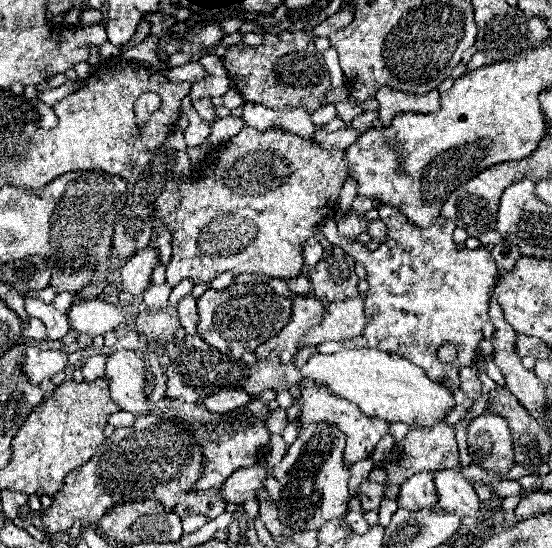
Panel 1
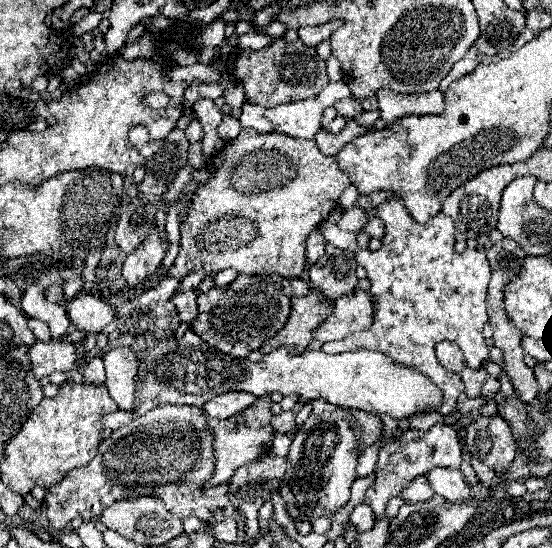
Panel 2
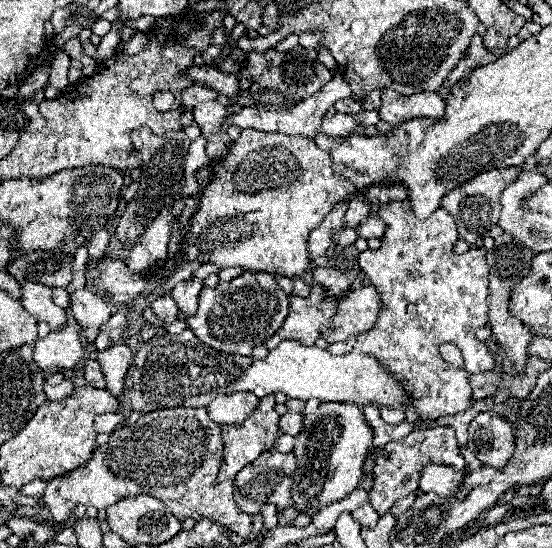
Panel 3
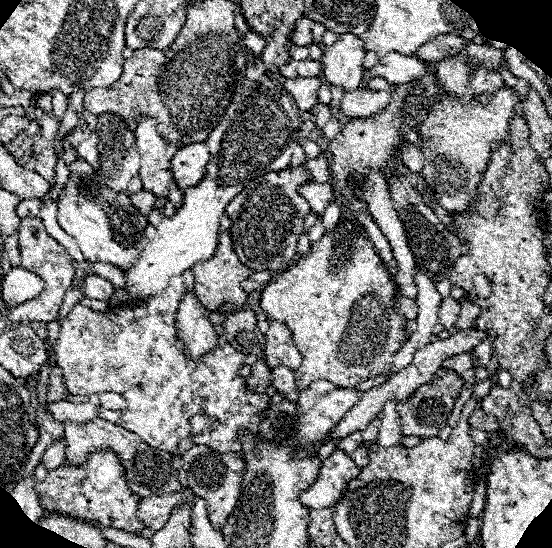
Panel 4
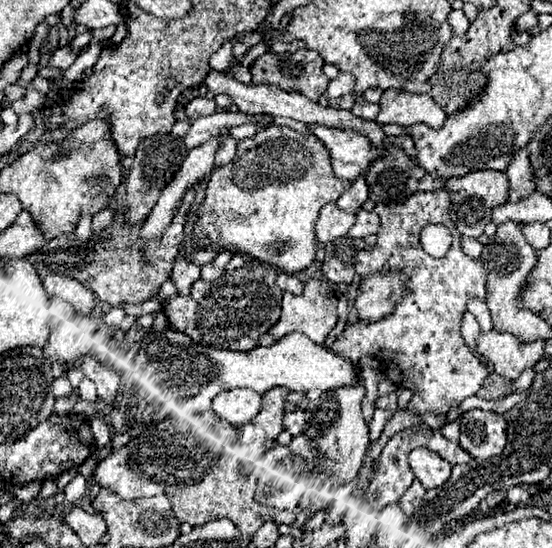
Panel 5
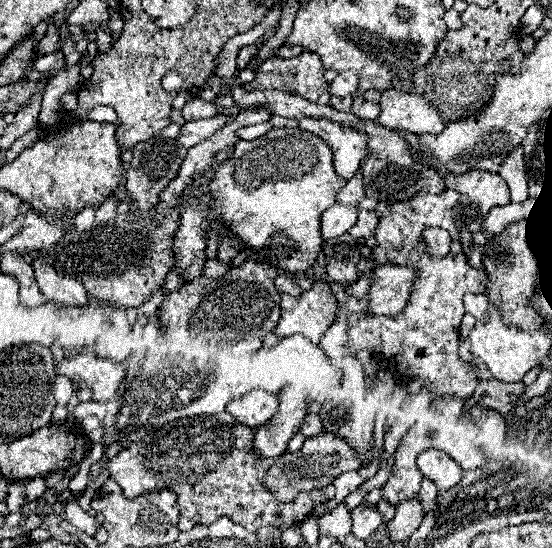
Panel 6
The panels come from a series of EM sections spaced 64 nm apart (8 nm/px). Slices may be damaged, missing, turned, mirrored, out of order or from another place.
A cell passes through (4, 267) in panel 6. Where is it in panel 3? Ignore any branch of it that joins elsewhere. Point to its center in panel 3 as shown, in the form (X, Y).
(37, 300)

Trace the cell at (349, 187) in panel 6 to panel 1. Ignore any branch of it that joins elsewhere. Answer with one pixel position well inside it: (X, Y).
(352, 227)

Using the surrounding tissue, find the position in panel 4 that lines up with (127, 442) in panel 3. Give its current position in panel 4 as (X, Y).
(227, 55)

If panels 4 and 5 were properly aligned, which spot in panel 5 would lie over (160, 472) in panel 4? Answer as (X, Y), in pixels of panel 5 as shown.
(500, 249)

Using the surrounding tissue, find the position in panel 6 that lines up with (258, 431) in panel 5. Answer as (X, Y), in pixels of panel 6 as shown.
(269, 434)

